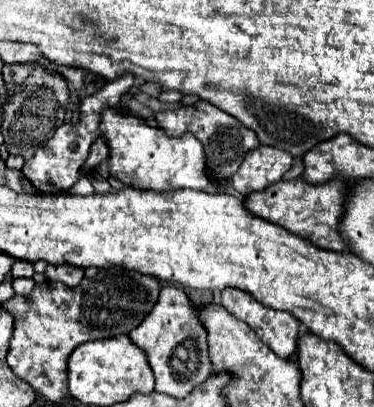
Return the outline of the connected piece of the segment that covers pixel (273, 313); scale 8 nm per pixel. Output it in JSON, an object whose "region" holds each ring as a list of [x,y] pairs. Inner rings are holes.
{"region":[[[228,287],[222,291],[222,305],[240,321],[244,321],[278,357],[282,359],[288,359],[294,351],[296,351],[296,341],[298,341],[298,319],[292,317],[290,313],[286,311],[276,311],[276,309],[270,309],[266,305],[262,305],[260,301],[256,301],[250,293],[242,291],[242,289],[236,289],[236,287]]]}

